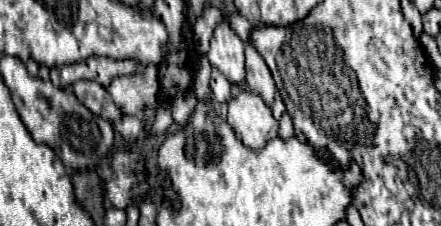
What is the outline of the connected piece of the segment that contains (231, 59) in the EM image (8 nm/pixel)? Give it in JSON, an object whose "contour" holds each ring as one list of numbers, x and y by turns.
{"contour":[[227,22,217,24,207,58,231,84,241,84,245,80,243,42]]}

